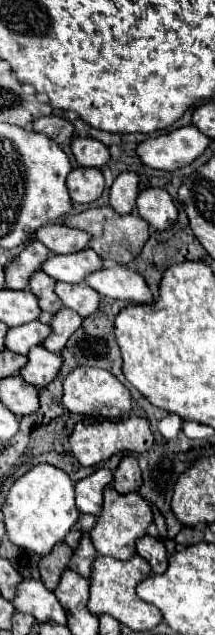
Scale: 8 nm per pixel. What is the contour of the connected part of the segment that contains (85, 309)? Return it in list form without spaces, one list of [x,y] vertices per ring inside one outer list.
[[[57,283],[55,285],[55,293],[59,295],[59,299],[63,301],[65,307],[77,311],[81,317],[89,317],[93,315],[99,305],[101,305],[101,295],[97,291],[93,291],[89,285],[71,285],[71,283]]]

